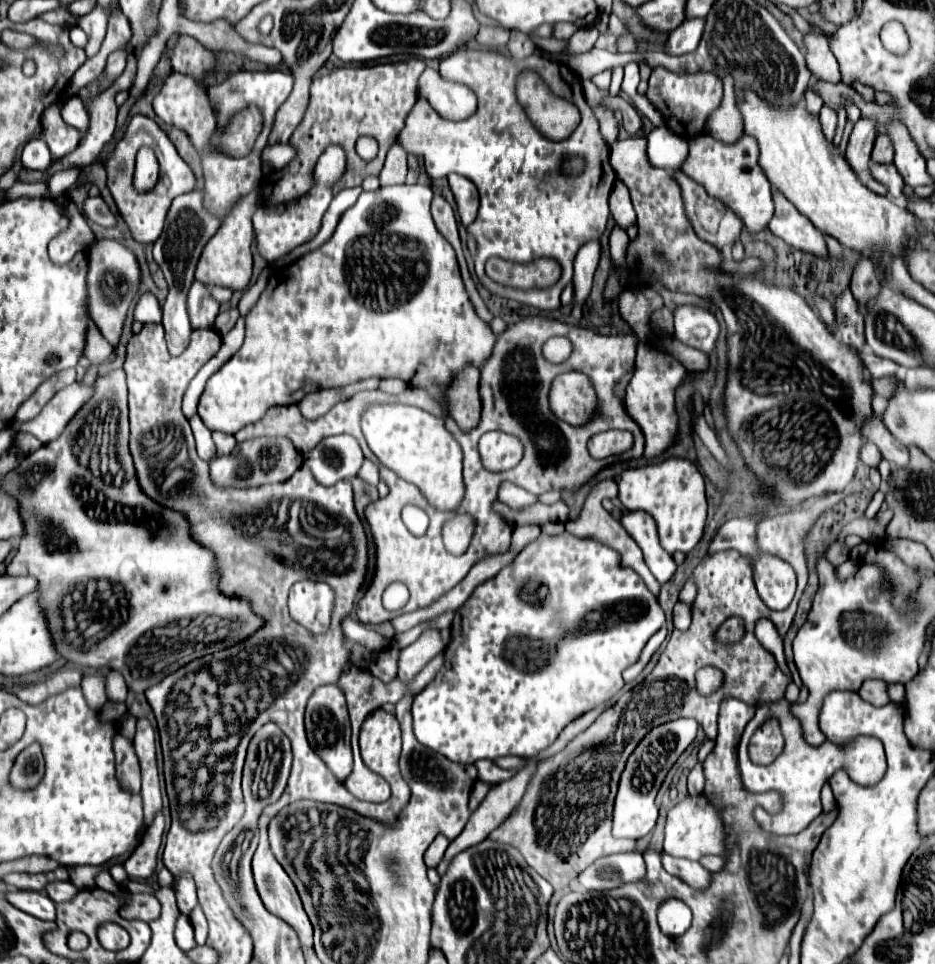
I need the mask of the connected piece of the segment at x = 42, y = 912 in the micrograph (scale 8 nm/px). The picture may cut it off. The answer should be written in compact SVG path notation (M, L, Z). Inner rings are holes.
M10 891L4 895L10 905L36 917L36 919L54 919L56 905L44 891Z

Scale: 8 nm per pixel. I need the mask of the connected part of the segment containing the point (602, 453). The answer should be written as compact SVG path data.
M608 431L608 433L594 435L588 441L588 451L594 459L606 459L606 457L612 457L612 455L622 455L632 445L634 445L632 433L628 433L628 431Z

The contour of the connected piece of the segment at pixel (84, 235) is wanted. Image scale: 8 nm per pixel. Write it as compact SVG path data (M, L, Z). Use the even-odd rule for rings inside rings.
M62 203L62 207L64 207L64 213L66 213L70 223L48 245L50 259L54 263L60 263L60 265L72 261L72 257L76 253L88 251L95 241L94 233L90 233L90 227L86 225L84 217L80 217L80 213L74 207L74 203Z

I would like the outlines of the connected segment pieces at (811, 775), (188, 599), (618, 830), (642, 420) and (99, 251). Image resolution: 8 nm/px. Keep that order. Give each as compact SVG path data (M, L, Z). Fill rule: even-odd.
M786 699L776 701L776 703L760 703L756 707L754 719L744 729L744 735L742 735L742 741L738 747L738 767L742 773L744 787L752 793L766 793L772 789L782 793L784 809L778 815L768 815L762 807L756 807L756 811L754 811L754 817L762 825L762 829L776 833L776 835L796 835L796 833L804 831L810 825L810 821L822 813L820 789L838 769L846 769L848 775L860 785L876 785L886 773L886 757L884 757L884 747L880 745L880 741L876 741L874 737L858 737L846 749L840 749L838 745L832 745L830 741L826 741L820 747L812 747L806 743L806 739L802 735L800 721L790 713L788 707L790 707L790 703ZM768 717L776 717L780 721L780 729L782 729L786 745L774 763L762 767L762 765L754 765L750 761L748 741L754 735L754 731Z
M116 369L104 373L104 377L98 375L96 393L86 403L86 407L92 403L112 403L118 409L116 453L118 463L124 471L124 483L120 487L106 485L100 477L94 477L90 469L78 461L72 449L72 439L78 439L78 433L74 429L82 417L82 409L74 415L72 423L58 439L24 457L20 465L12 473L8 473L8 477L4 479L4 489L20 501L26 535L20 539L18 553L6 565L4 575L36 577L36 589L40 593L38 601L48 617L46 621L50 627L50 635L60 657L80 667L120 671L130 691L144 693L148 687L156 685L178 667L184 667L194 659L232 647L234 643L246 639L250 633L260 629L262 621L252 613L246 601L228 599L218 593L214 583L216 557L206 549L200 549L200 545L192 543L192 539L188 537L188 521L184 521L180 513L156 505L140 491L128 451L126 395L126 373L124 369Z
M674 719L664 725L654 727L642 741L636 745L632 755L626 761L626 767L620 775L618 793L614 799L614 827L612 835L618 839L640 839L648 835L658 819L658 807L654 803L654 797L668 773L668 769L676 763L676 759L682 755L682 751L694 741L698 731L698 721L694 719Z
M638 343L636 347L636 371L632 375L630 385L626 387L626 405L628 413L636 417L636 423L642 427L644 437L646 437L646 451L644 459L654 459L662 455L668 447L676 443L678 437L678 415L676 415L676 405L674 405L674 389L682 381L686 373L686 367L678 363L672 355L656 351L648 347L646 343ZM638 361L642 361L642 373L638 373Z
M112 239L96 241L96 245L88 253L86 289L88 289L88 313L102 333L122 331L126 305L132 305L136 301L138 283L140 283L140 267L136 263L134 253L130 253L124 245Z

